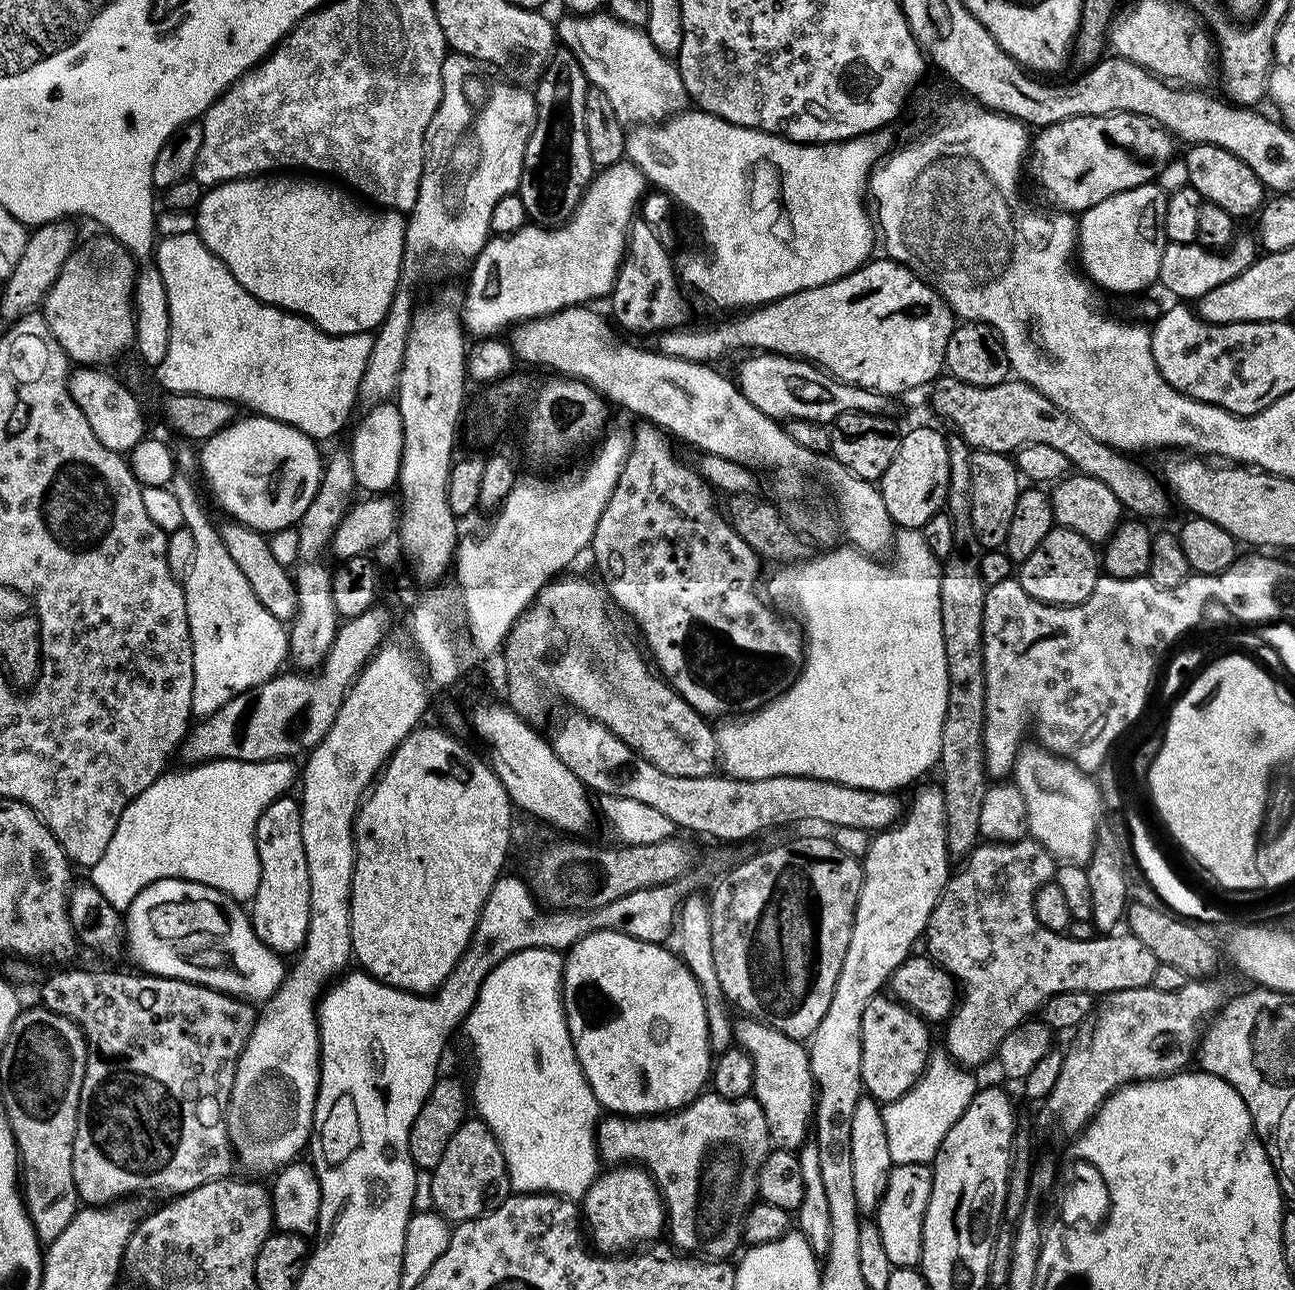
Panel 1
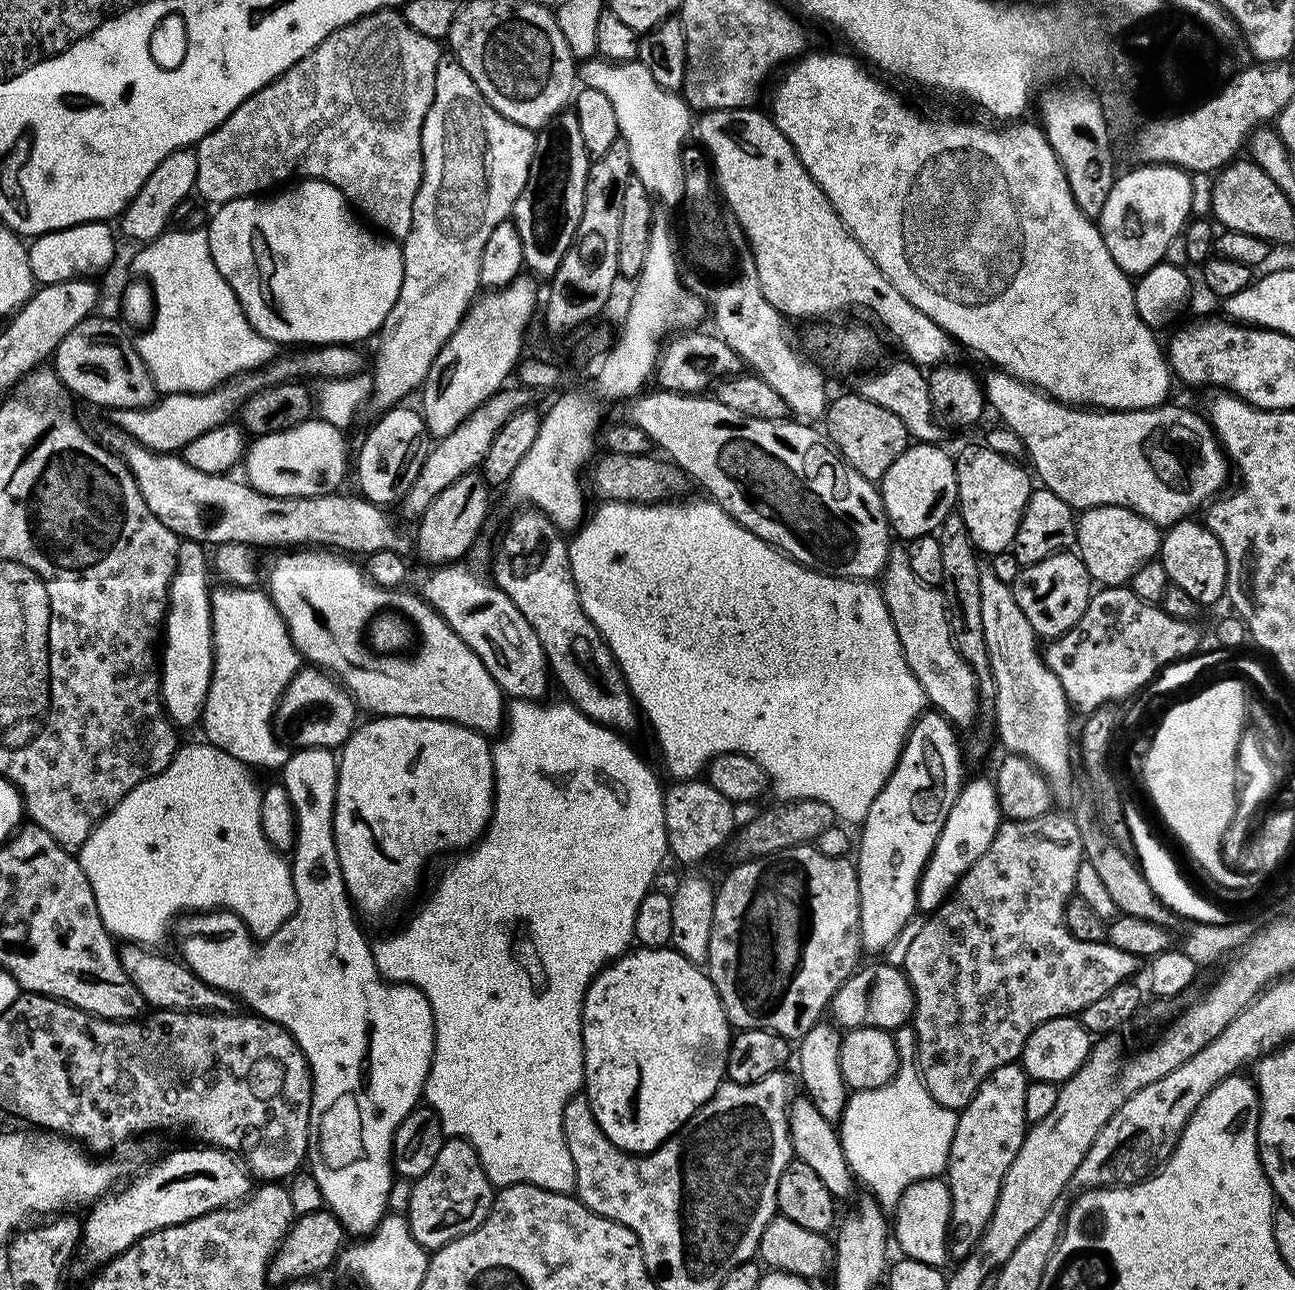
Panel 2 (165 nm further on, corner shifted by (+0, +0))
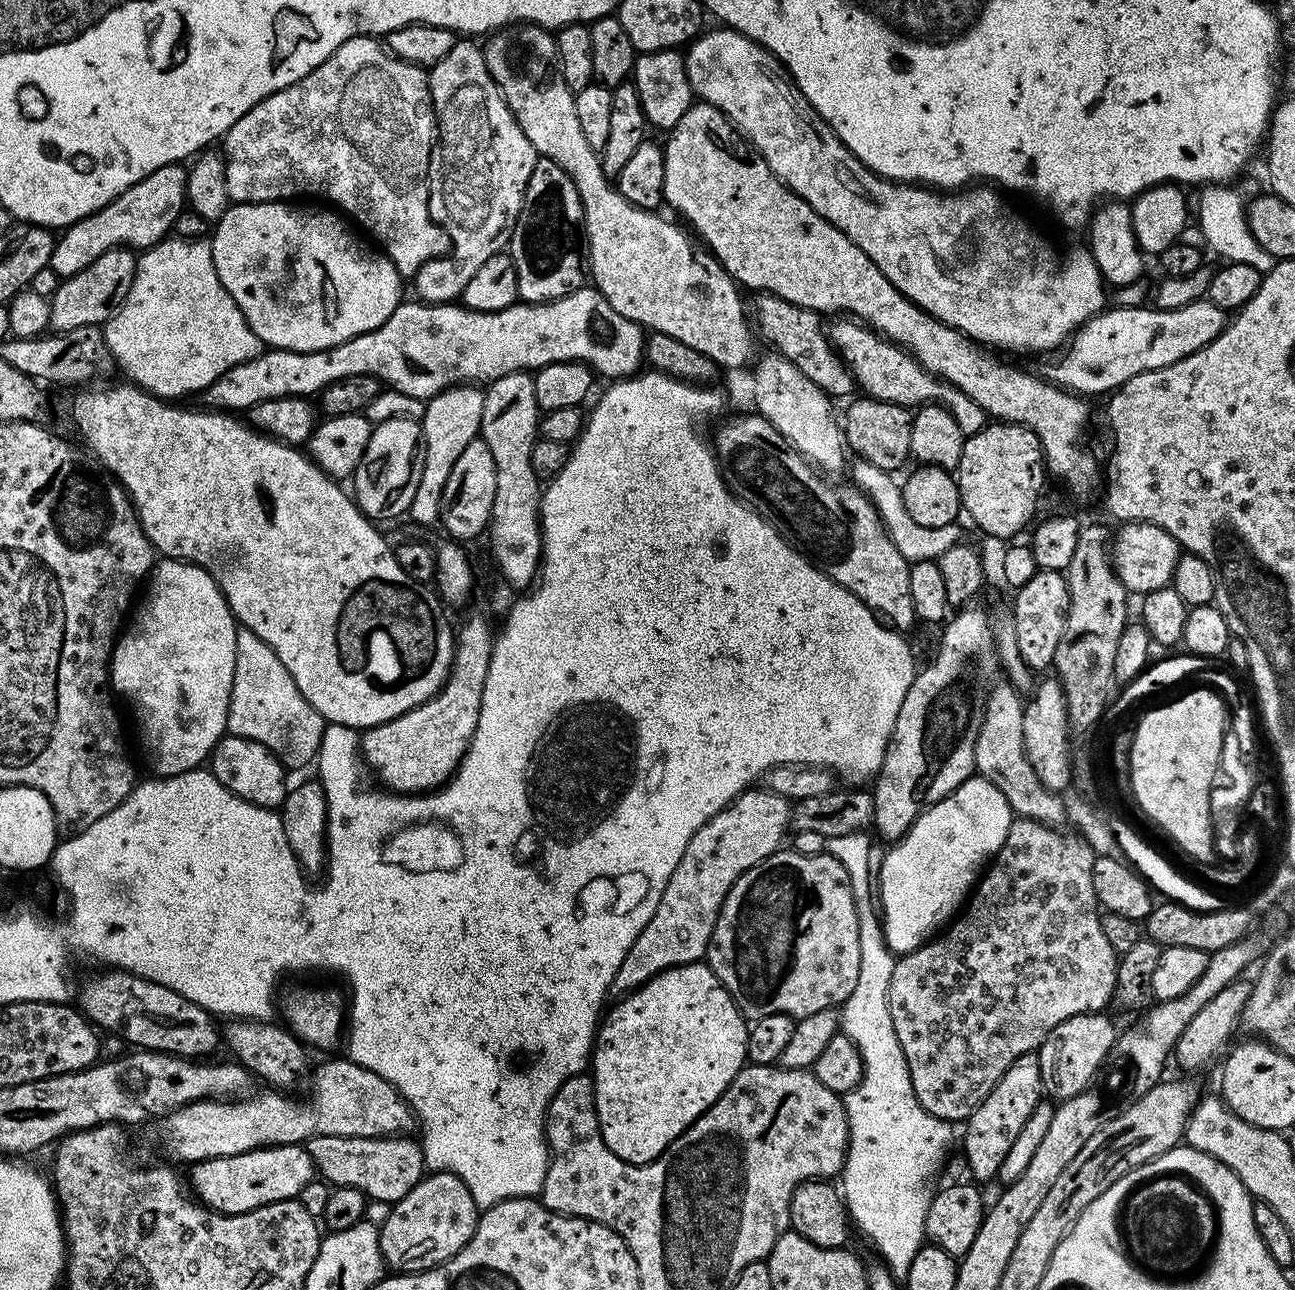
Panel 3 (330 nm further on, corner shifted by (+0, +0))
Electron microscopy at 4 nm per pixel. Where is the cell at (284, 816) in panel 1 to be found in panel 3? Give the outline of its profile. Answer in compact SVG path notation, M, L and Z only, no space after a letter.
M226 734L216 743L210 757L210 771L238 798L249 800L259 808L279 809L290 791L290 783L284 775L286 769L281 757L271 752L262 742Z

